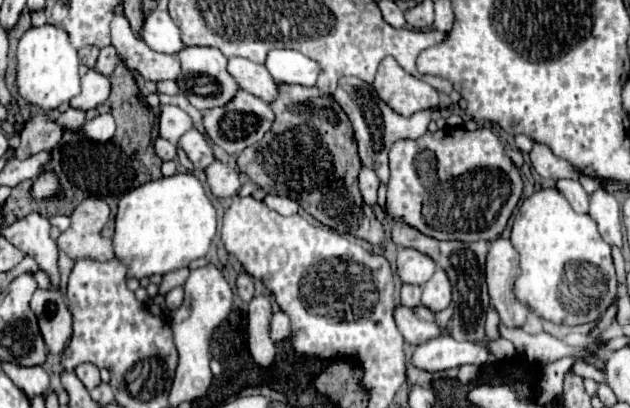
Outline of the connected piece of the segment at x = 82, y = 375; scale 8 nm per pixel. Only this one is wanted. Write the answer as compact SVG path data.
M82 363L82 365L78 365L74 371L76 371L78 379L84 383L84 387L86 387L88 391L100 385L100 371L98 371L98 367L94 367L92 363Z

